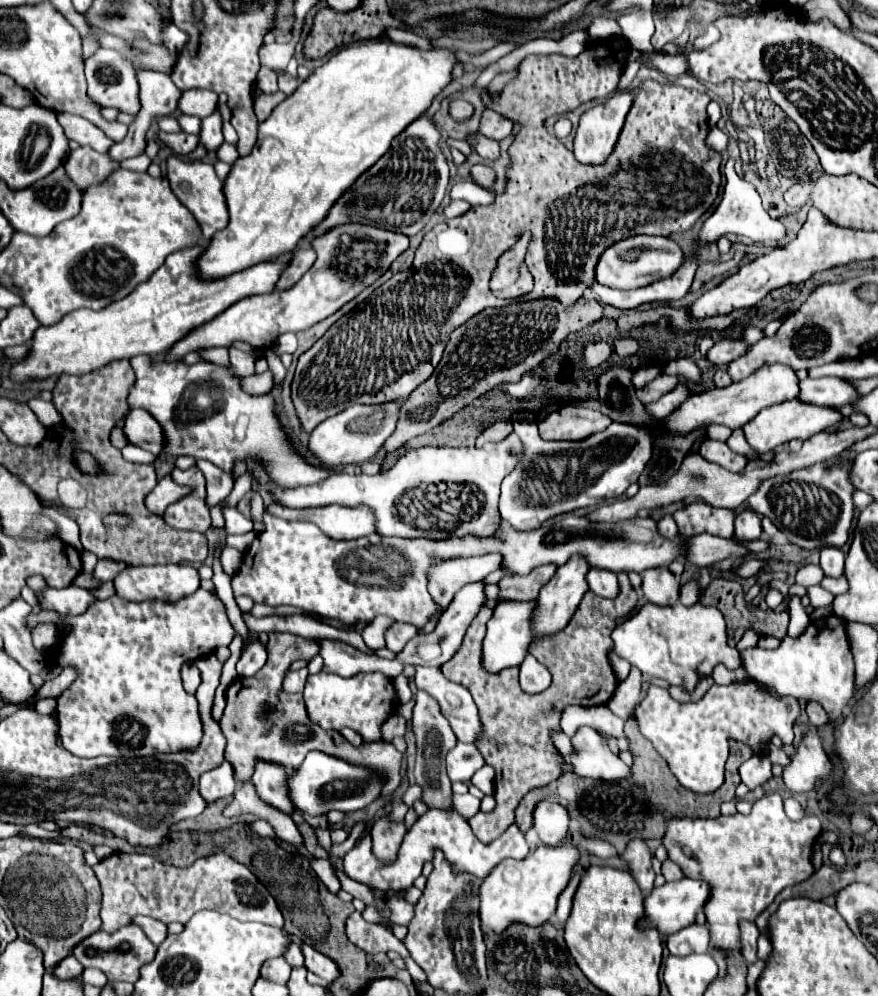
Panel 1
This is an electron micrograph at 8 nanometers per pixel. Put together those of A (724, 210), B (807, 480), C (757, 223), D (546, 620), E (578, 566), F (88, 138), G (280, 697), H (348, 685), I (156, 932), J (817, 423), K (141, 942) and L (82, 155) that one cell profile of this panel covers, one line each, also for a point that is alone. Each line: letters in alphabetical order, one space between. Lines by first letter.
A C
B
D E
F
G
H
I
J
K
L

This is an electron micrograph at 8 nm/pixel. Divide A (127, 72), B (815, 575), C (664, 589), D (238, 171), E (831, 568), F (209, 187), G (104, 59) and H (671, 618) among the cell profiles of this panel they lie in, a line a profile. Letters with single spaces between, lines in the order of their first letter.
A G
B
C
D
E
F
H

